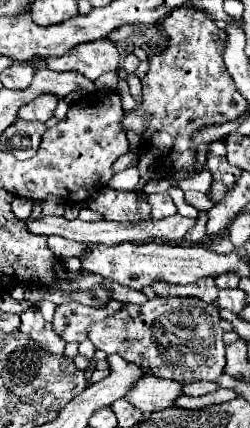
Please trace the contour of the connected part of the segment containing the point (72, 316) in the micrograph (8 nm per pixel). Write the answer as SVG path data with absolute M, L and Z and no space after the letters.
M109 300L105 306L83 306L83 304L61 304L55 310L53 330L65 342L83 342L87 340L87 328L93 322L105 322L115 316L125 302Z

